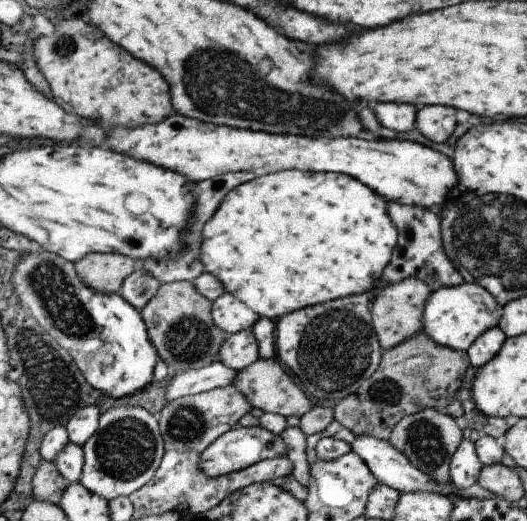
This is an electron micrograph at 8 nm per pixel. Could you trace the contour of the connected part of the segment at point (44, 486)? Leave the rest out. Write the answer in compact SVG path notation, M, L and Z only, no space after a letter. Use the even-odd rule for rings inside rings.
M41 459L32 476L30 489L33 499L57 504L62 490L67 485L66 480L57 472L53 461Z

